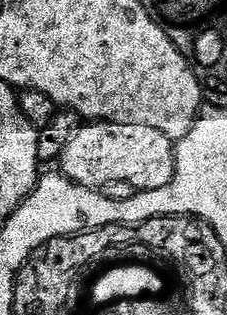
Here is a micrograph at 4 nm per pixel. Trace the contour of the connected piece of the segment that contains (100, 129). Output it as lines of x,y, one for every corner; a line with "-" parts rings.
89,120
78,125
71,144
63,148
59,159
60,173
75,184
100,188
108,182
131,184
138,192
167,188
175,176
177,152
175,143
163,132
147,128
147,124
127,124
108,120

